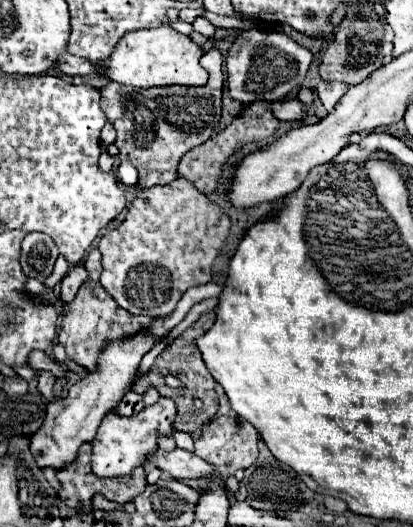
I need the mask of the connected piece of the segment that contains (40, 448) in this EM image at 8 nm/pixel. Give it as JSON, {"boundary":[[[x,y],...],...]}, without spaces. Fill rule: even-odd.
{"boundary":[[[137,334],[123,342],[111,342],[97,362],[97,372],[89,372],[81,382],[73,384],[67,398],[59,402],[59,406],[53,406],[53,402],[47,404],[47,418],[43,426],[31,436],[31,454],[37,466],[51,466],[59,470],[73,462],[79,446],[93,440],[101,418],[113,410],[129,390],[143,354],[149,352],[159,340],[161,338],[153,340],[149,334]]]}

